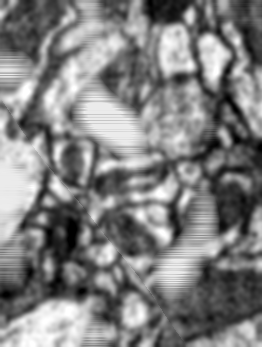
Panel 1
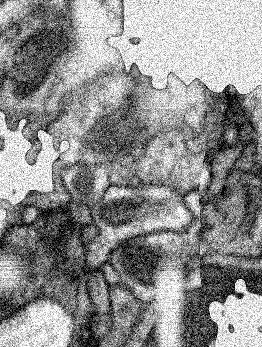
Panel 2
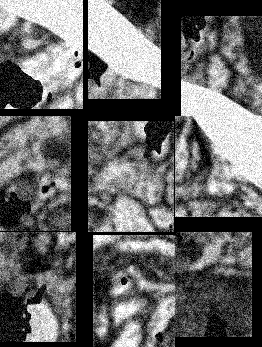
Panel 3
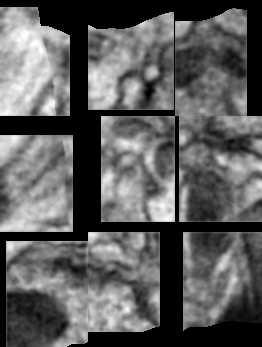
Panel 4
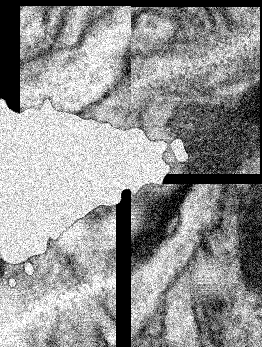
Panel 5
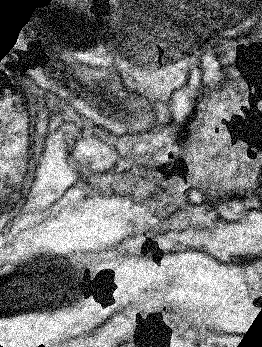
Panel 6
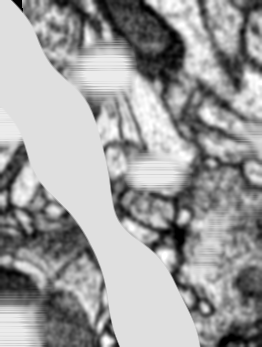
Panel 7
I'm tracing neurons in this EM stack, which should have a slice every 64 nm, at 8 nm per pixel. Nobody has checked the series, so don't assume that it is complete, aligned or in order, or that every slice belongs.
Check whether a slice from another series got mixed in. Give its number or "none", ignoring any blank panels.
none

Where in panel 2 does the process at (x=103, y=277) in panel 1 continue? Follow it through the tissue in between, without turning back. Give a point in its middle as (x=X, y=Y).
(x=98, y=289)

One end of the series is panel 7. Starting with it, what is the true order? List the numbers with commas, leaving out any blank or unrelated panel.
7, 6, 5, 4, 3, 2, 1

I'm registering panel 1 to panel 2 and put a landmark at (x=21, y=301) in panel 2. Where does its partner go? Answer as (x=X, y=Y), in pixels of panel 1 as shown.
(x=30, y=302)

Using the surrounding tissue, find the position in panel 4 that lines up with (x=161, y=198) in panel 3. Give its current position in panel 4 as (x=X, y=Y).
(x=116, y=239)

